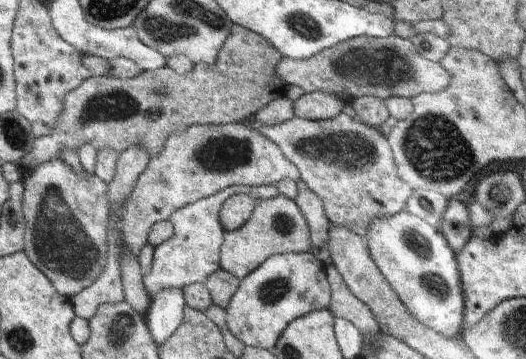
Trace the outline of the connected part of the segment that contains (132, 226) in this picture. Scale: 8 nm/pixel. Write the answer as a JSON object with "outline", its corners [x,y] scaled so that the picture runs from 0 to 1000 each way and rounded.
{"outline":[[[464,343],[361,348],[348,365],[327,370],[312,398],[306,426],[285,440],[259,499],[245,549],[219,585],[219,599],[207,599],[198,752],[179,791],[133,833],[143,875],[160,891],[169,894],[192,847],[221,847],[238,836],[226,699],[243,696],[262,716],[270,688],[281,677],[279,663],[293,621],[319,616],[342,577],[441,515],[500,524],[521,518],[536,499],[561,510],[572,499],[563,460],[536,429],[521,396]]]}

